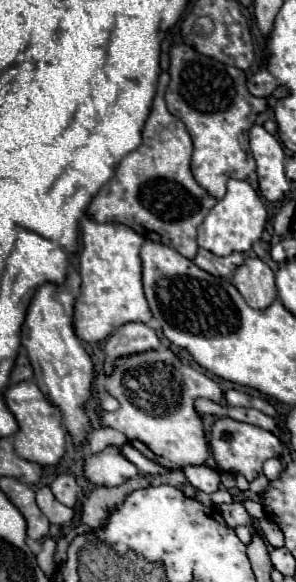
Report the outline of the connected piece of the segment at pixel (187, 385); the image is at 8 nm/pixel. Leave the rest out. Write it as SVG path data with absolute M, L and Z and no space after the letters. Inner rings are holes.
M170 348L116 358L112 374L96 374L94 388L96 394L108 392L120 402L120 410L100 414L100 424L126 434L128 442L152 462L168 470L182 470L188 464L200 466L208 460L210 446L204 434L202 414L196 412L194 402L198 398L222 402L224 394L210 376L182 364Z

